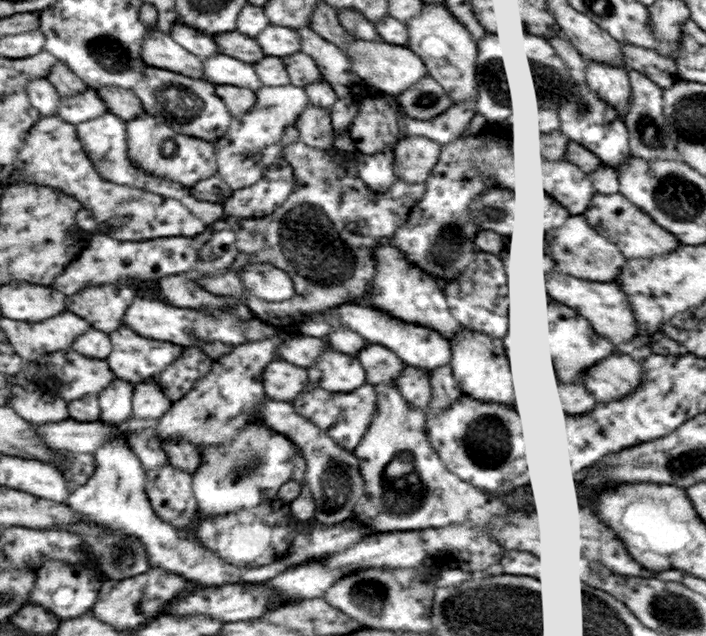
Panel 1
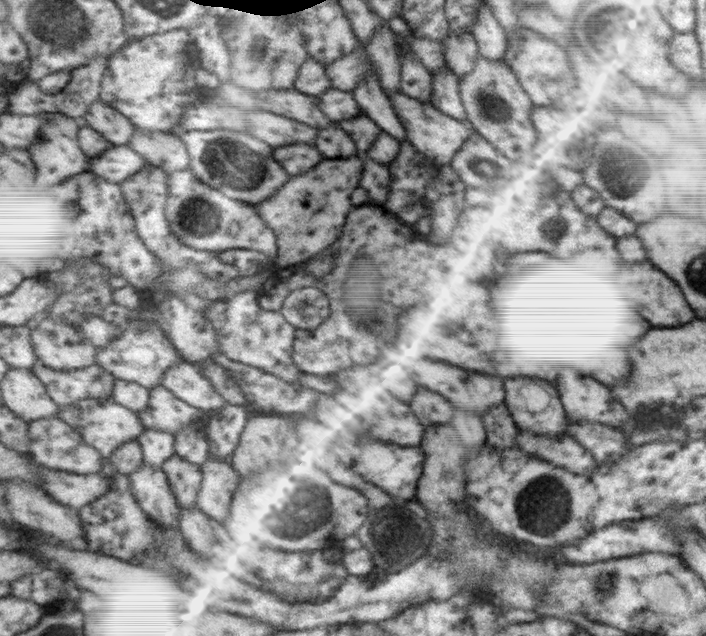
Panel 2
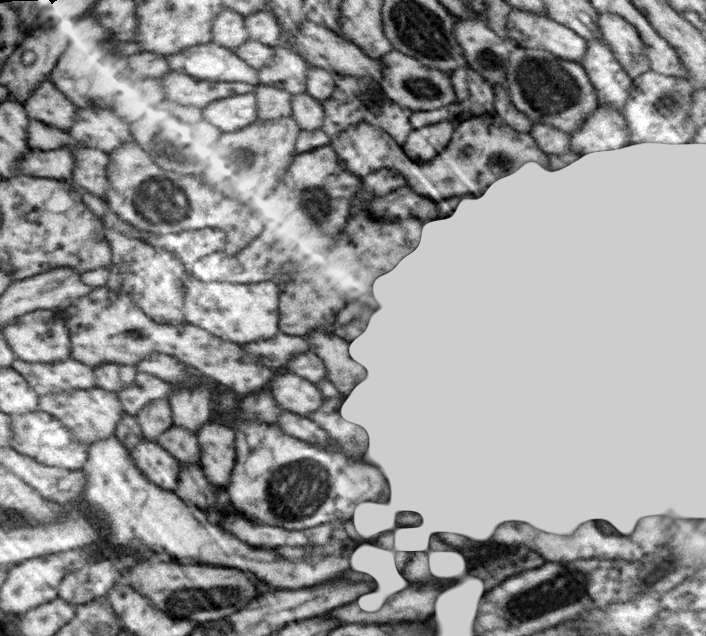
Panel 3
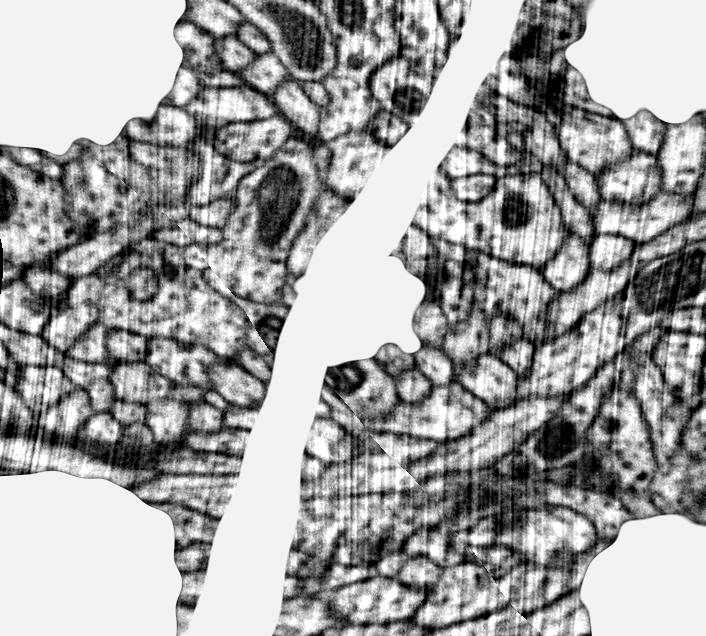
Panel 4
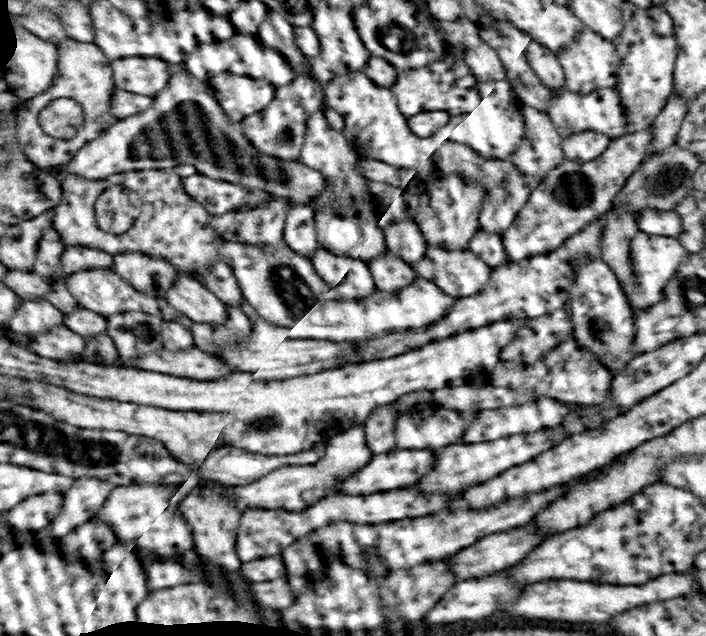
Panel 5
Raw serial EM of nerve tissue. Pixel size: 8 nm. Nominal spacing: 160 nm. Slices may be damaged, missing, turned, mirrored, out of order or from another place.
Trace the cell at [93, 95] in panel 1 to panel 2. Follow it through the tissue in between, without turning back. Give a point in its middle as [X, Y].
[119, 163]

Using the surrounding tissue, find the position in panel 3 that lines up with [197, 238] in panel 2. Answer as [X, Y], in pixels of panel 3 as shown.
[169, 221]

